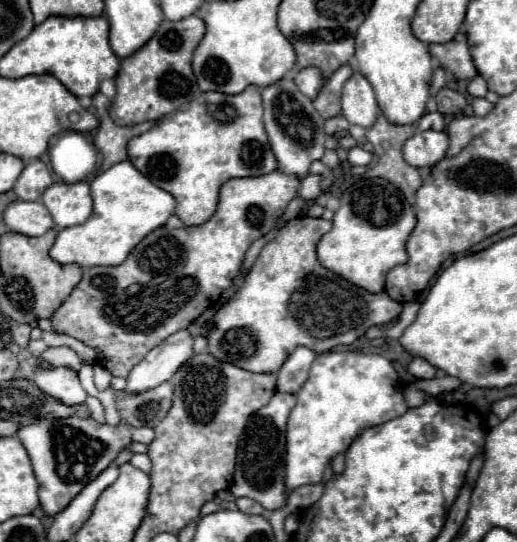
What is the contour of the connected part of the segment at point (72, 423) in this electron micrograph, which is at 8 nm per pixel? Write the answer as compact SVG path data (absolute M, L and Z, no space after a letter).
M43 418L35 420L35 424L21 424L17 430L17 438L25 446L33 472L39 482L39 500L45 514L55 516L57 512L65 510L67 504L87 486L93 478L97 478L117 456L119 452L131 442L133 428L119 420L117 426L101 424L95 418Z

